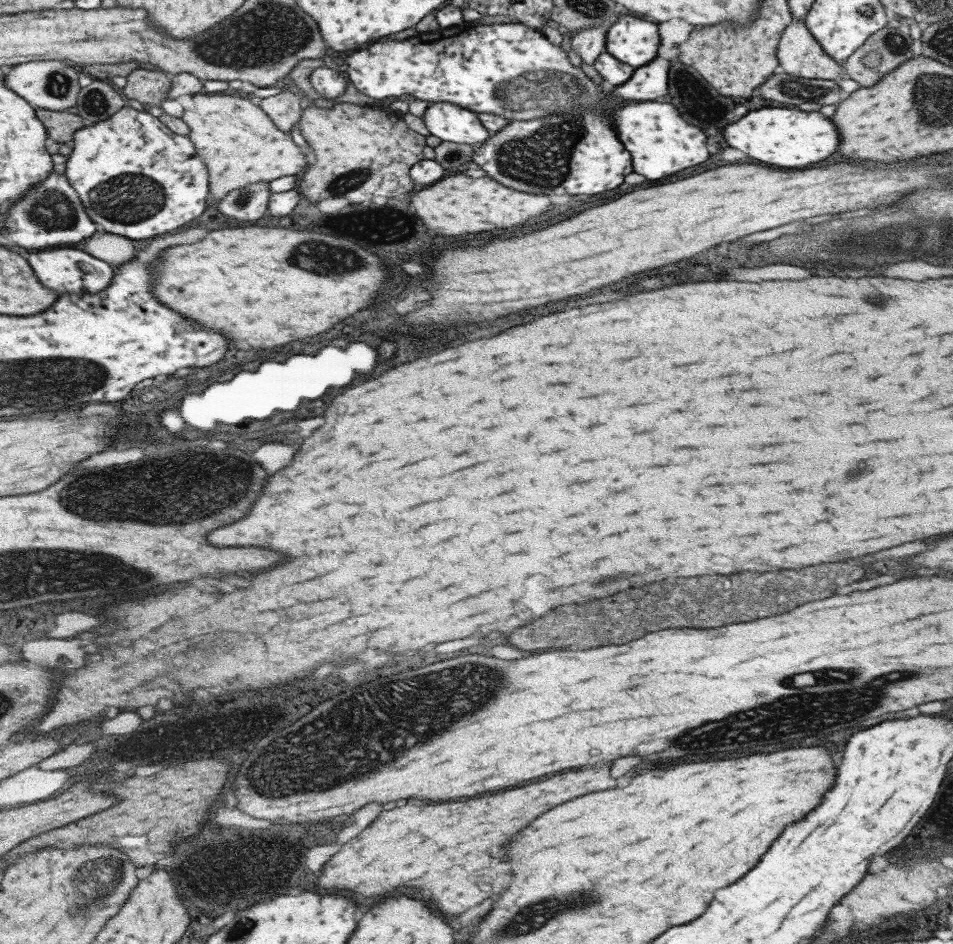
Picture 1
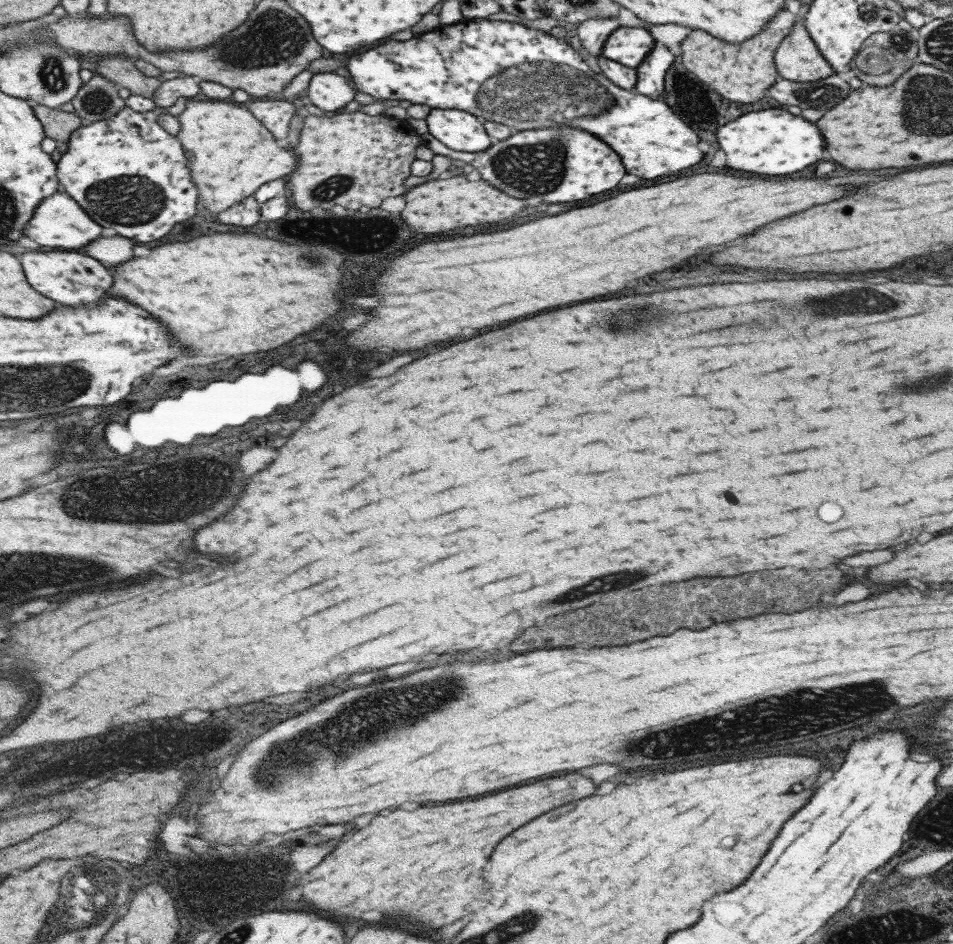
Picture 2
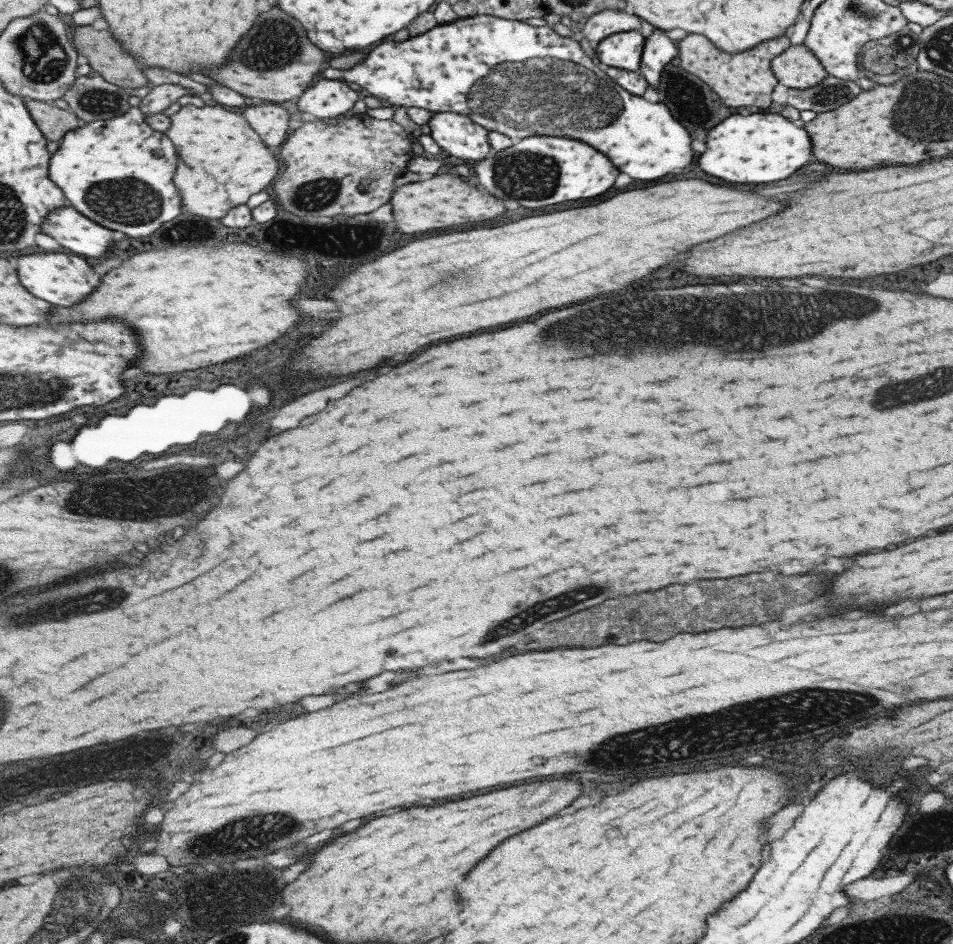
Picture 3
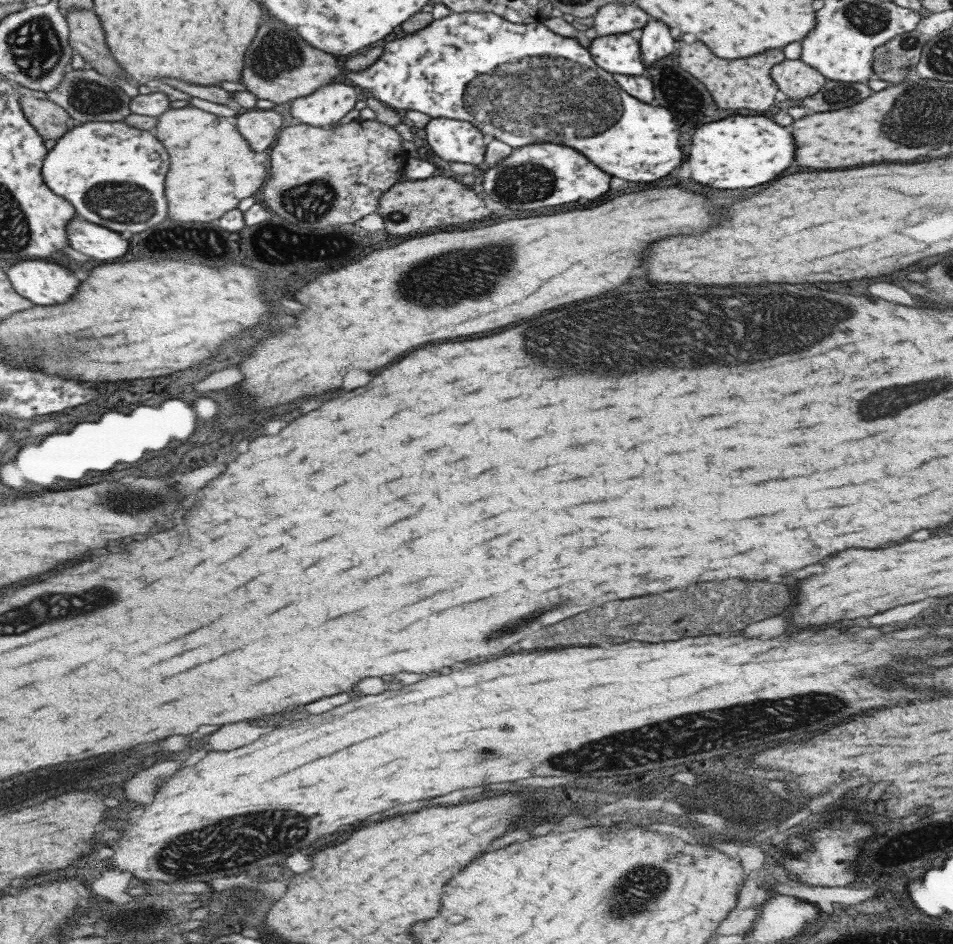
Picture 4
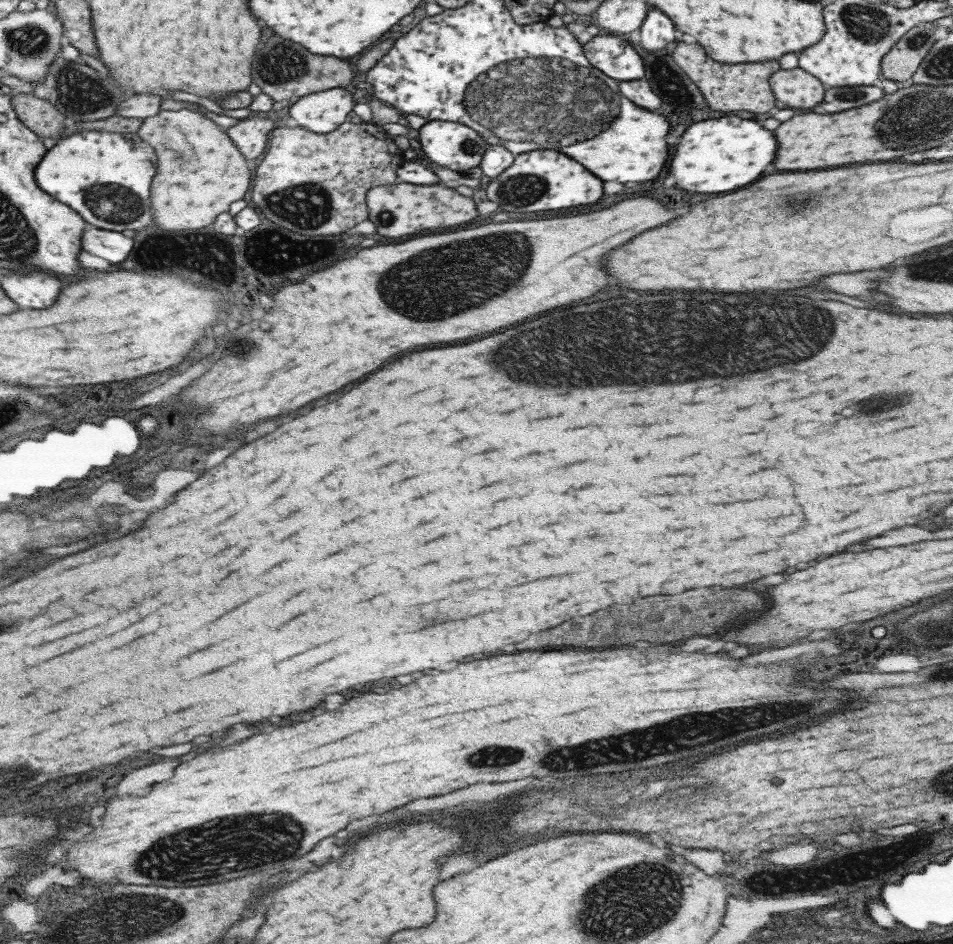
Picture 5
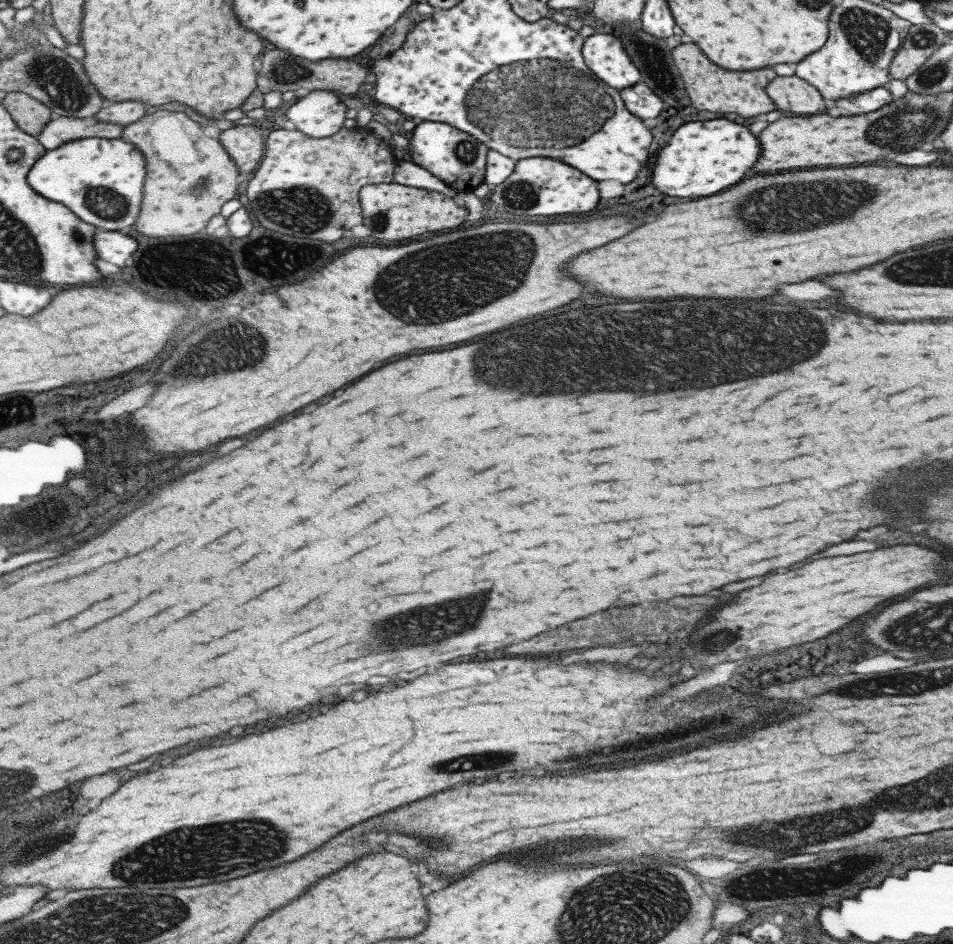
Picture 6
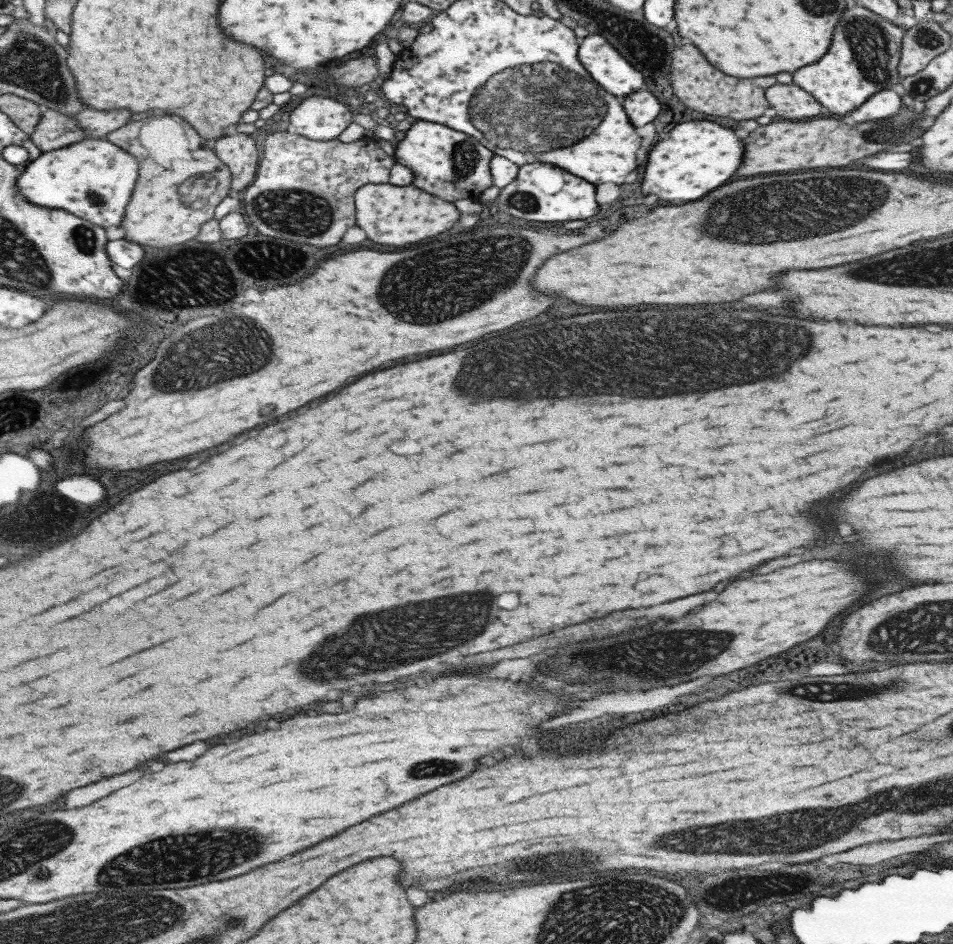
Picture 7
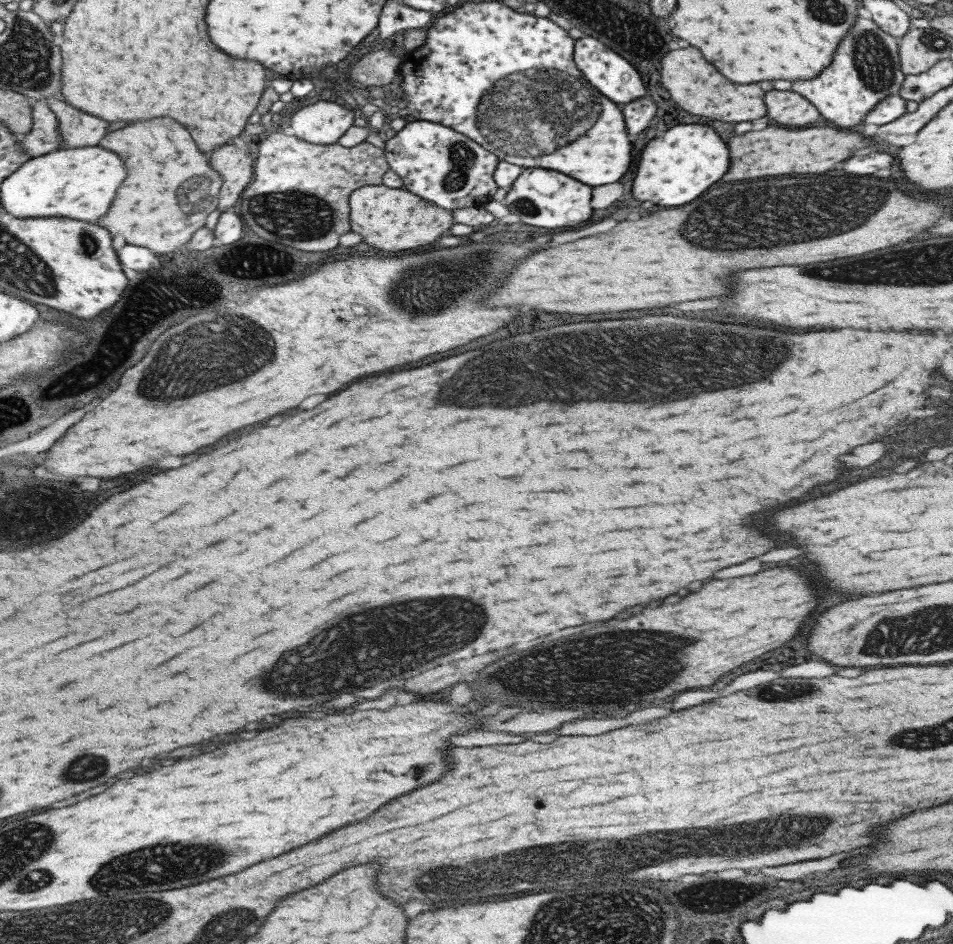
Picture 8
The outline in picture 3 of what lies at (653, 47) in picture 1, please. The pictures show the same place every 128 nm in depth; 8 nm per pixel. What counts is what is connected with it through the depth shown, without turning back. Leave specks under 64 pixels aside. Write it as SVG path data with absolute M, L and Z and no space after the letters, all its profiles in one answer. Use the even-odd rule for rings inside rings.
M635 30L618 32L598 42L594 48L600 64L624 71L637 71L639 68L645 37Z

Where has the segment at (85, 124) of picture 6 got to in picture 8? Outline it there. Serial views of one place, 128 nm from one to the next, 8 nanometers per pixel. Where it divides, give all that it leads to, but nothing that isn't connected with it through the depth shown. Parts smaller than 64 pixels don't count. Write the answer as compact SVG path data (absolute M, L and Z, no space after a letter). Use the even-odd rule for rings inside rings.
M32 101L31 114L31 129L19 136L19 146L29 159L59 148L57 120L49 107L43 101Z

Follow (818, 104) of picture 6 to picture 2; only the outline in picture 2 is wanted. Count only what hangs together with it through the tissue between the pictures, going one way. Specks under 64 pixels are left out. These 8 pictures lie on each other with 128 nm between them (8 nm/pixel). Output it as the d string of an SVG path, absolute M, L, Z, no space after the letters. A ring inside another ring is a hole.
M800 2L791 30L773 55L773 62L779 78L791 82L813 82L835 74L813 44L804 26L808 3Z

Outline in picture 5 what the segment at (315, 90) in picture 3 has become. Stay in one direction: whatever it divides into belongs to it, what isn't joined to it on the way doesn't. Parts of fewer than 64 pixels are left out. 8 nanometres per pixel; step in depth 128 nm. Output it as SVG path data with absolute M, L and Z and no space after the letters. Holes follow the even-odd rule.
M330 88L314 92L289 103L288 114L297 127L315 134L327 134L348 120L347 113L354 102L344 88Z

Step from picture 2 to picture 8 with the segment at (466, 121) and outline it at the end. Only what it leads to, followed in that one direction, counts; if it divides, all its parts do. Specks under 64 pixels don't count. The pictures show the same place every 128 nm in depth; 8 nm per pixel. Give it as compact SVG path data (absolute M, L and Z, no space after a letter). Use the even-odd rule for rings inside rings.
M408 121L384 144L387 166L403 182L401 187L443 210L483 207L498 188L492 179L497 156L442 124Z

